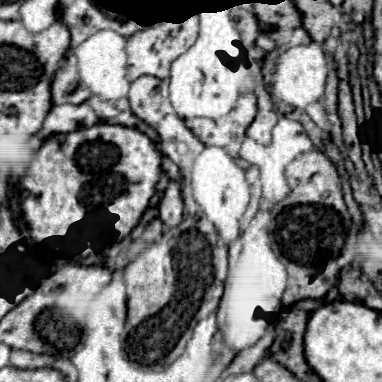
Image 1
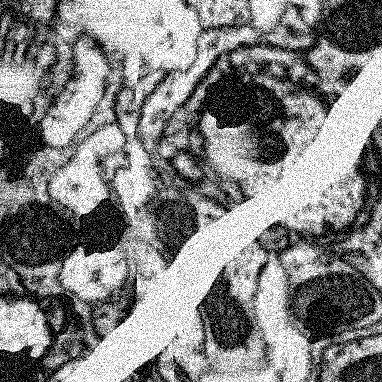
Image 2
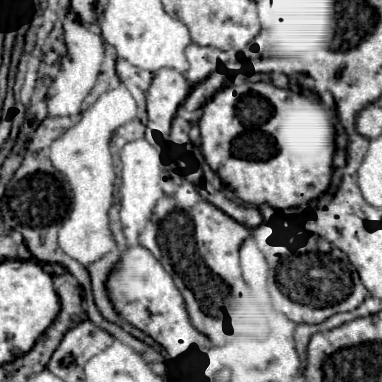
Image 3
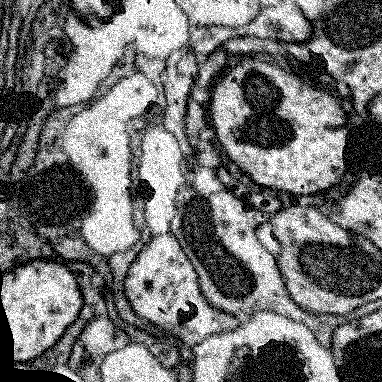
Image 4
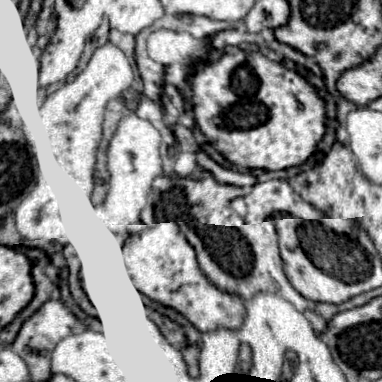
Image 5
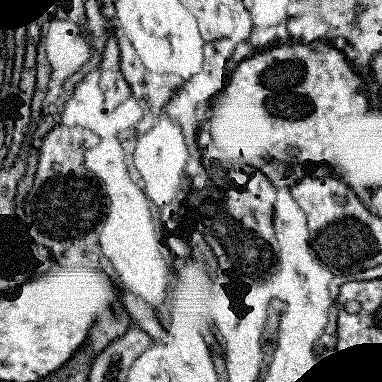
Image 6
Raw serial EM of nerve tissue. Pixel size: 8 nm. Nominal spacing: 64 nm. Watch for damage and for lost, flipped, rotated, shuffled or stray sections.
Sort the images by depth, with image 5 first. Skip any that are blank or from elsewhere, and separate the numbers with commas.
5, 4, 3, 2, 6, 1

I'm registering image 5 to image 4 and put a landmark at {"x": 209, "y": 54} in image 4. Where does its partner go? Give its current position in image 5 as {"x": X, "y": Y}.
{"x": 196, "y": 42}

